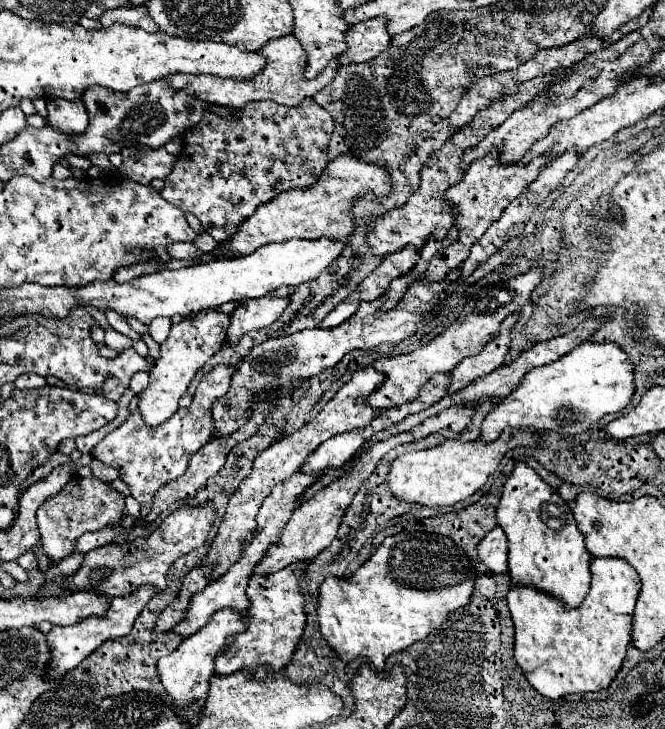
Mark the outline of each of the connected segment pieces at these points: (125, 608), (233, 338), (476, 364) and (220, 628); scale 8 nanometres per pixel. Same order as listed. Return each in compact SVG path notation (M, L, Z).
M141 585L135 593L127 597L115 597L111 599L111 607L105 617L89 617L85 621L79 621L79 625L71 627L53 627L51 633L47 633L47 641L51 645L51 665L47 667L49 679L59 679L67 671L75 669L83 659L87 659L103 641L115 639L115 637L125 637L135 623L135 617L141 613L141 609L151 601L151 597L157 595L157 589L153 585Z
M261 297L261 299L247 299L231 313L231 325L227 329L227 341L237 343L241 335L269 327L289 305L289 297Z
M511 313L501 323L499 335L491 343L487 343L481 353L463 359L453 369L453 379L451 379L451 385L449 385L449 393L455 393L455 391L463 389L471 381L475 381L479 377L485 377L487 373L491 373L491 371L495 371L495 369L499 369L503 365L505 355L509 351L509 343L511 343L509 335L511 335L511 329L513 329L517 319L519 319L519 313Z
M221 609L219 613L211 615L205 627L201 627L195 635L183 639L183 643L167 657L161 657L157 663L157 673L171 695L175 703L185 703L185 701L197 701L207 695L209 689L209 679L215 675L215 655L223 649L225 639L229 635L237 635L247 629L245 623L247 611L235 611L235 609Z

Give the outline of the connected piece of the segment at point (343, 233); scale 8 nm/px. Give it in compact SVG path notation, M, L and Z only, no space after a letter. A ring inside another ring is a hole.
M341 155L329 161L327 171L321 175L319 183L311 189L293 189L281 193L277 199L273 199L269 205L261 205L243 225L239 231L225 243L219 245L221 253L237 253L247 255L255 249L277 243L277 241L289 241L289 239L347 239L353 233L353 213L351 207L361 197L381 199L387 197L393 189L391 175L383 165L363 161L355 155Z

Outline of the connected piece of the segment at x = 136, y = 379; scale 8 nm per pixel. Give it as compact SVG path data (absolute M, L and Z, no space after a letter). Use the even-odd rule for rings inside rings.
M135 373L133 379L131 379L131 383L129 383L129 389L135 395L139 395L143 389L147 389L147 385L149 385L149 373Z

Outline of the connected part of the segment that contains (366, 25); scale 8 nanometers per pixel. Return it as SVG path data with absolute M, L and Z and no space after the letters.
M385 17L357 23L347 31L347 51L337 57L339 65L373 61L383 49L387 49L387 45L391 45L391 39Z

